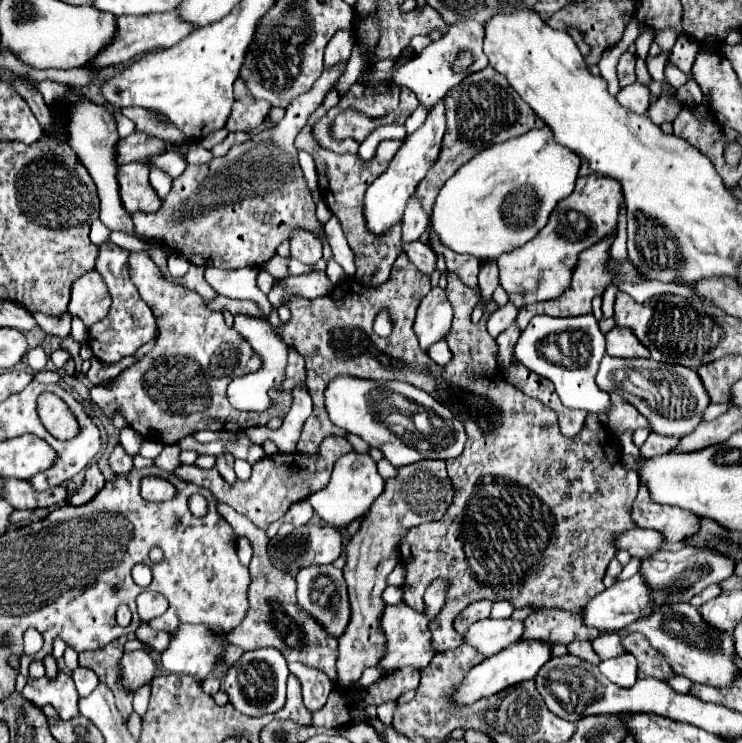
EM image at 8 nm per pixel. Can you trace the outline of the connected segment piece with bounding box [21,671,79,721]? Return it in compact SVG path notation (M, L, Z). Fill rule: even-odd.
M59 671L59 677L55 681L49 681L47 677L29 678L21 695L41 708L47 704L53 705L63 721L79 715L77 689L73 685L73 679L63 671Z

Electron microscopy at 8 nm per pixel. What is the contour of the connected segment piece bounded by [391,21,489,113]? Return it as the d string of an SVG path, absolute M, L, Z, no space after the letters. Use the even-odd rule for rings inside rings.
M459 21L455 25L449 27L449 33L439 39L439 41L433 41L429 47L425 47L421 53L417 53L409 63L405 63L403 67L399 67L392 77L392 83L397 85L403 85L407 89L411 89L417 99L421 101L421 105L427 109L427 113L435 107L435 103L439 103L449 89L453 89L455 85L459 85L467 75L487 67L487 57L483 55L483 37L485 37L485 27L481 23L465 23L465 21ZM461 51L469 51L471 53L471 65L465 67L463 71L455 73L453 71L453 61L457 59L457 55Z

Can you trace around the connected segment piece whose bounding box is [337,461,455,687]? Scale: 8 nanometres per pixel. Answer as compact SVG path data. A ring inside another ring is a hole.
M419 461L403 465L397 469L393 479L385 481L385 491L375 499L367 519L363 519L359 531L349 539L345 547L347 563L343 567L345 581L349 585L349 605L351 621L343 635L339 637L339 659L337 671L343 687L349 687L351 681L359 681L367 665L379 665L379 659L385 651L383 631L379 631L379 615L383 613L381 593L387 587L387 575L399 563L399 543L409 529L439 521L449 505L453 503L455 487L447 475L445 461Z

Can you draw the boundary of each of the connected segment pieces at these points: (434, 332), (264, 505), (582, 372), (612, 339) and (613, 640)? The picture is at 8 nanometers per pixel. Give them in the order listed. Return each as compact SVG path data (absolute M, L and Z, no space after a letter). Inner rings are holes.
M437 285L433 287L421 301L415 319L415 333L419 337L419 345L427 351L435 341L447 337L451 329L453 309L445 295L445 291Z
M329 435L321 441L319 445L319 453L317 455L301 455L301 453L275 453L275 455L265 455L259 463L253 465L253 473L247 481L235 481L233 485L225 483L223 477L219 475L219 471L213 467L209 471L197 469L195 465L185 467L181 465L181 479L195 483L199 487L207 487L219 501L231 505L237 513L245 515L255 527L259 529L267 529L273 521L281 519L287 509L297 503L307 499L309 495L321 491L327 483L329 483L329 475L331 475L331 467L333 463L345 455L353 451L351 443L343 437L337 435Z
M537 315L521 331L515 343L515 359L523 363L529 371L547 377L555 383L555 389L565 407L583 409L589 413L605 415L611 407L611 397L599 387L595 387L595 371L605 357L605 335L599 331L597 319L593 315L579 317L547 317Z
M611 329L607 333L607 355L611 357L649 357L649 351L627 329Z
M616 634L596 638L592 641L592 647L601 660L616 657L626 652L620 637Z

